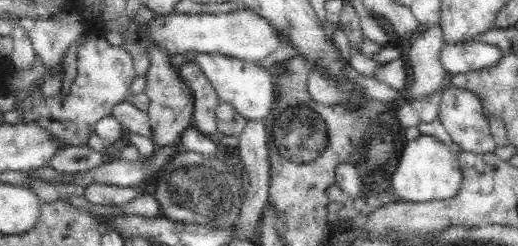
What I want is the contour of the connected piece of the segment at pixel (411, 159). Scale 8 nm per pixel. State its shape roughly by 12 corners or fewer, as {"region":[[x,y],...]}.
{"region":[[435,136],[403,146],[391,184],[400,200],[451,200],[458,154]]}

